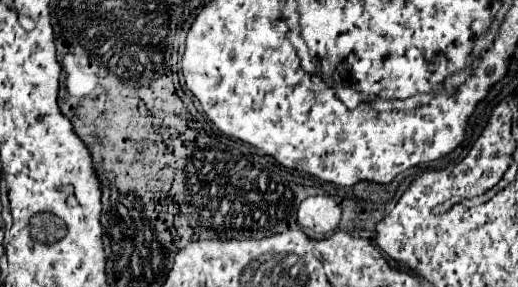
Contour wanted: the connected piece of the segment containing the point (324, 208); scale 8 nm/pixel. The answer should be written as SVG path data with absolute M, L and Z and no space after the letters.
M310 196L299 207L299 225L311 235L330 233L337 228L341 219L341 209L330 196Z

